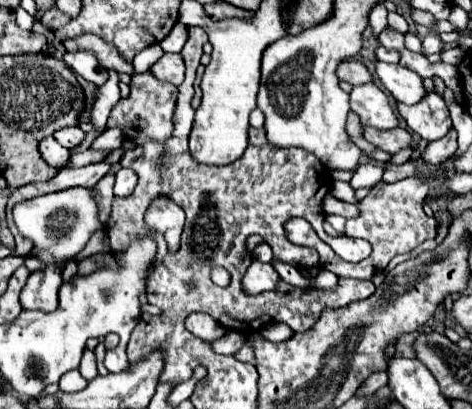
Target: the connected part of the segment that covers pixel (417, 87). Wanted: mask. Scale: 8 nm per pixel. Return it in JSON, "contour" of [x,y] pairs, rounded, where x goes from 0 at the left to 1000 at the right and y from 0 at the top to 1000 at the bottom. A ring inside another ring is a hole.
{"contour":[[[794,149],[794,178],[803,188],[803,198],[811,203],[811,213],[850,252],[858,257],[875,257],[883,252],[896,227],[896,193],[883,188],[883,178],[850,164],[850,159],[833,159],[833,154],[816,154],[816,149]]]}

